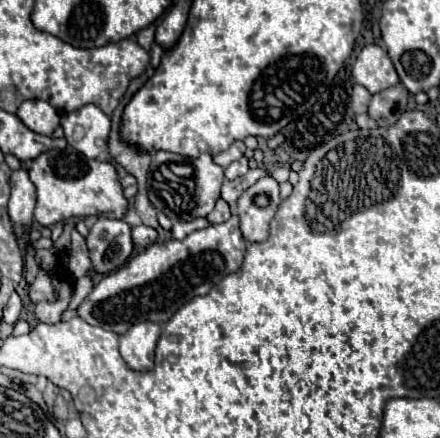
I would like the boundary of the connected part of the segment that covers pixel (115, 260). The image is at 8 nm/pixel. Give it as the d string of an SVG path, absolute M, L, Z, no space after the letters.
M101 216L87 236L93 270L107 274L117 270L131 256L131 228L123 220Z

